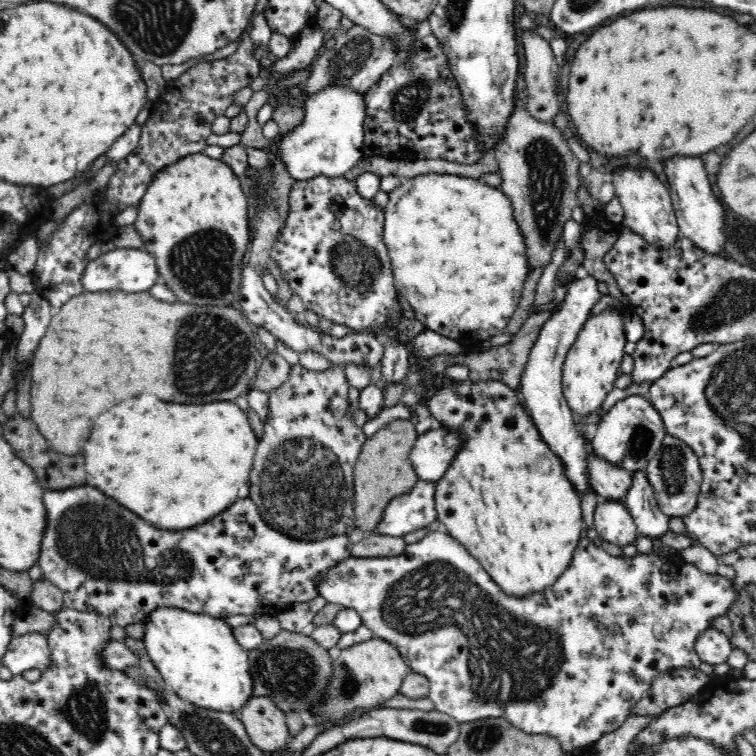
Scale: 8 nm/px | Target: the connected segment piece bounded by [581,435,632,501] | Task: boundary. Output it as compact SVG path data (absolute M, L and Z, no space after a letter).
M581 435L588 445L588 458L586 458L586 471L588 483L602 500L620 501L632 487L632 472L620 468L611 460L604 460L591 448L591 441Z

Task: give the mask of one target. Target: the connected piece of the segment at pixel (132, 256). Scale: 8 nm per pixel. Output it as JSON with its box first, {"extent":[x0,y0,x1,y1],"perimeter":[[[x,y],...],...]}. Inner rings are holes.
{"extent":[82,248,158,293],"perimeter":[[[116,248],[98,254],[92,259],[82,273],[82,284],[86,291],[98,292],[106,290],[122,290],[138,293],[149,291],[158,280],[158,268],[153,256],[145,249]]]}

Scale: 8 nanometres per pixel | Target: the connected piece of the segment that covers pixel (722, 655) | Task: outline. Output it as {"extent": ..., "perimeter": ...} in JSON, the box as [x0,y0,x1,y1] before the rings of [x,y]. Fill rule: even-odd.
{"extent":[694,627,734,670],"perimeter":[[[713,627],[700,634],[694,648],[702,661],[712,664],[717,670],[723,670],[728,654],[734,649],[728,634]]]}

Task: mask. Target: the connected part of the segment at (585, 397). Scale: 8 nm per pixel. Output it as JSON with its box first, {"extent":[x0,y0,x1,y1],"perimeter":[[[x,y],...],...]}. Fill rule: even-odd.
{"extent":[562,307,626,417],"perimeter":[[[609,307],[590,315],[566,356],[562,370],[564,397],[569,407],[581,417],[602,406],[607,394],[614,388],[614,381],[619,378],[618,368],[621,368],[621,361],[626,354],[626,311]]]}

